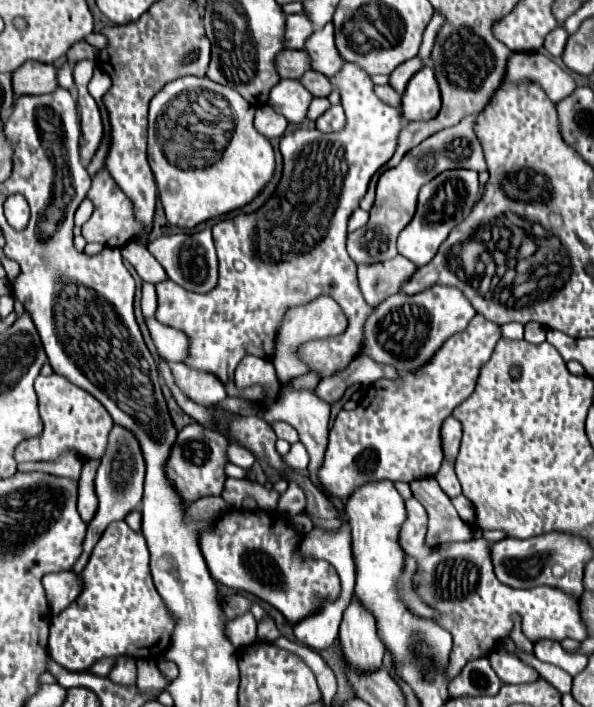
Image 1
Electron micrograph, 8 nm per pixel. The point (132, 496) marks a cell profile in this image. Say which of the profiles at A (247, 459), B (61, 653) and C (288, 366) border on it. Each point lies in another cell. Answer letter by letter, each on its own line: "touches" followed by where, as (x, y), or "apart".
A: apart
B: touches (98, 541)
C: apart

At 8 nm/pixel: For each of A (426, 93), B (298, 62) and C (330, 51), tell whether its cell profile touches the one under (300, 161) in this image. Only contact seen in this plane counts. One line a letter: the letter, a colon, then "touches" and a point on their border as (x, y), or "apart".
A: touches (402, 114)
B: apart
C: touches (339, 71)

